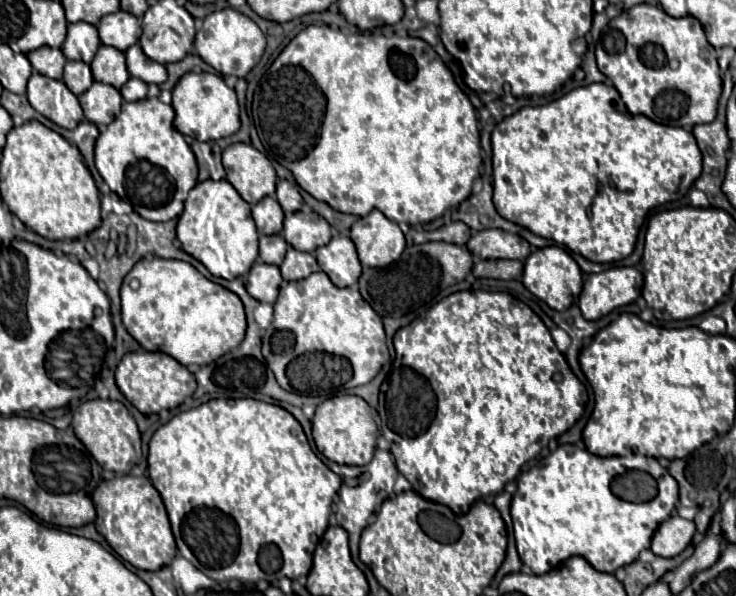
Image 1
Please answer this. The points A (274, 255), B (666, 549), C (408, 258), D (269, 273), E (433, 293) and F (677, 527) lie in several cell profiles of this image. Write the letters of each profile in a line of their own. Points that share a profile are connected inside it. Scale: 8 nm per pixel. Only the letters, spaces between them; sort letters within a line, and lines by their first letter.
A
B F
C E
D

